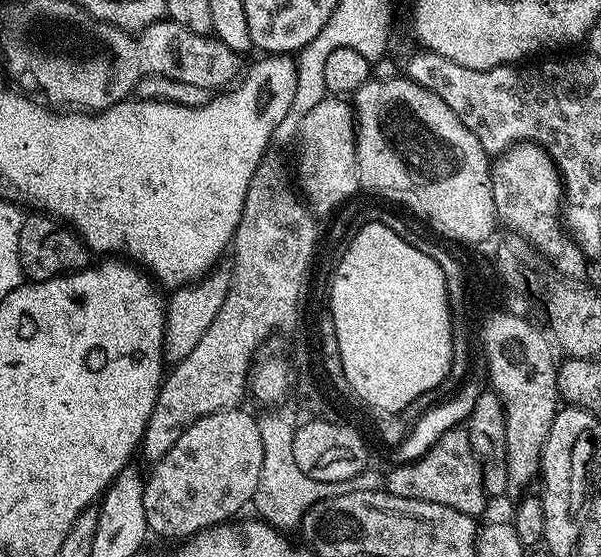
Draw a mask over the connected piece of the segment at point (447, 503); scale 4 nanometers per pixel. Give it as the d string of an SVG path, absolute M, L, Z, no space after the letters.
M465 428L450 429L423 457L394 467L390 474L385 474L384 488L392 495L400 495L400 499L444 503L444 507L456 507L456 511L464 511L464 515L475 519L481 518L486 509L488 494L482 486L482 462L478 460Z

